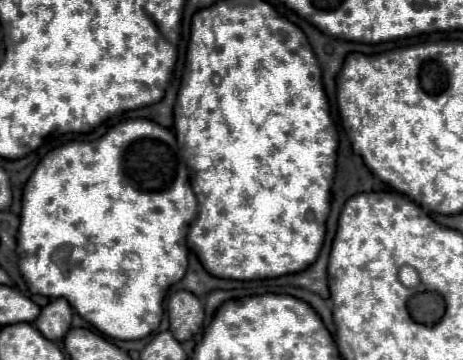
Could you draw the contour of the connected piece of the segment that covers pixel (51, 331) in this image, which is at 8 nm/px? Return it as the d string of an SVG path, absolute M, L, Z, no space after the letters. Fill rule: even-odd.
M54 299L42 309L34 325L46 339L62 341L66 331L70 329L70 321L72 321L72 307L66 303L66 299Z

